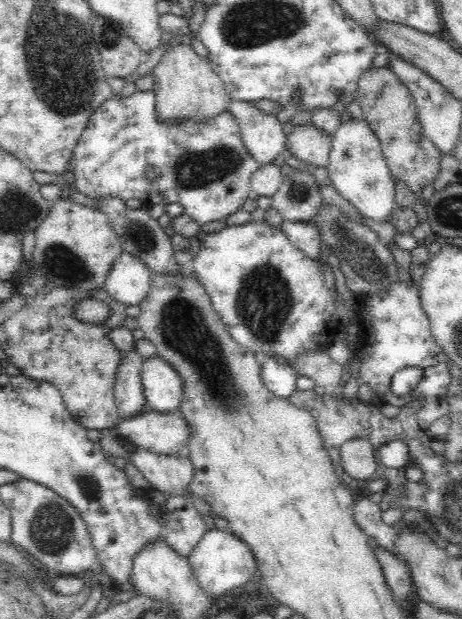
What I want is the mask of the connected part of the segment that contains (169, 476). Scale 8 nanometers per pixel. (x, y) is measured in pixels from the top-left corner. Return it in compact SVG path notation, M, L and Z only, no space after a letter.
M138 447L127 453L126 460L150 483L151 489L160 489L168 496L180 494L190 498L187 486L193 478L193 465L187 454L165 455Z

